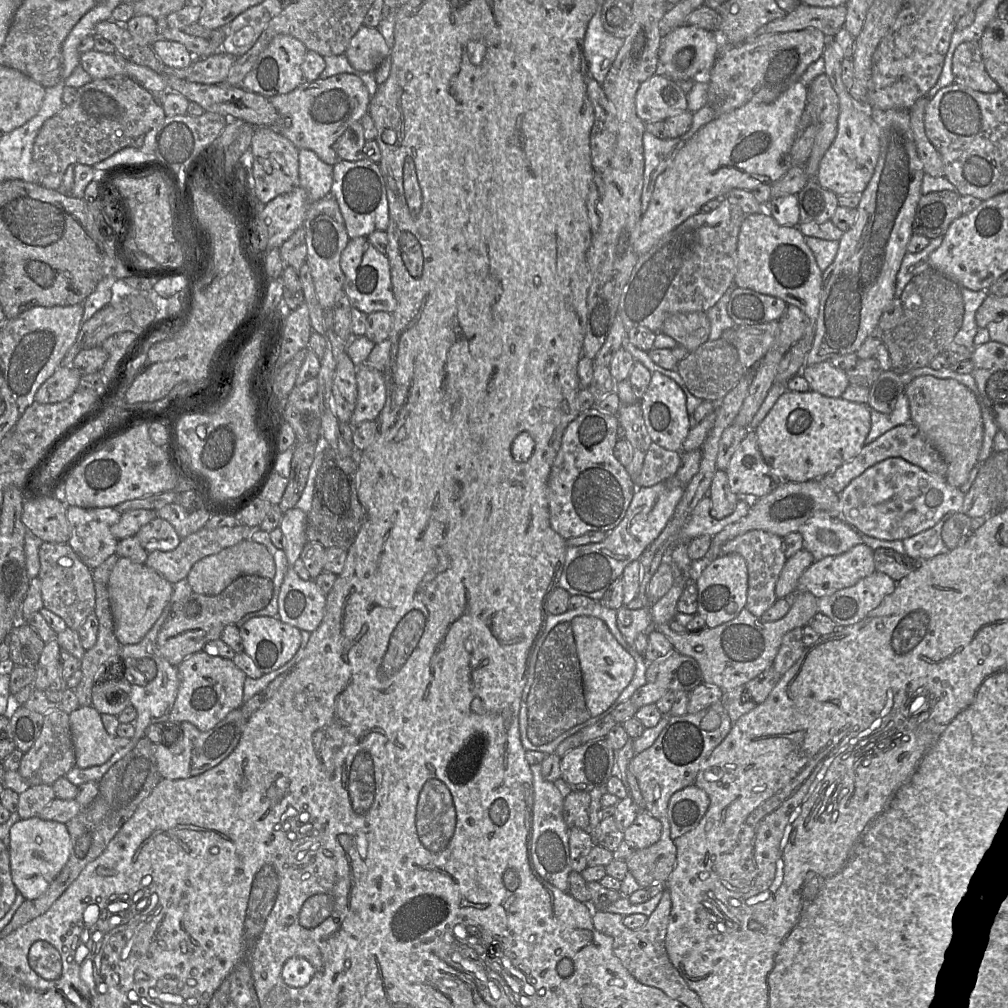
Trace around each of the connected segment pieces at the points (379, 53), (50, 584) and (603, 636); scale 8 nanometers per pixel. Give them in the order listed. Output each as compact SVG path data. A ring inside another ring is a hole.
M362 25L351 38L345 55L350 65L363 72L373 72L391 53L377 27Z
M44 542L39 548L41 595L44 608L62 618L66 625L78 631L95 610L95 589L92 570L65 544Z
M578 616L573 618L571 624L580 661L586 706L591 716L597 716L608 710L631 682L635 672L635 660L601 619Z

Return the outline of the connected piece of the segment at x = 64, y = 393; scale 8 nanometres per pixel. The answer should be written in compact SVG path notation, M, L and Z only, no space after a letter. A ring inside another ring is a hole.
M59 365L37 390L35 402L58 403L66 400L77 390L81 375L73 367Z

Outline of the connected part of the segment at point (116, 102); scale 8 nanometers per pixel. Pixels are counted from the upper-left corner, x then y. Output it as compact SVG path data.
M131 77L92 80L78 88L73 102L64 105L40 128L33 146L39 184L57 190L69 165L94 166L125 147L154 154L156 135L165 117L153 94Z

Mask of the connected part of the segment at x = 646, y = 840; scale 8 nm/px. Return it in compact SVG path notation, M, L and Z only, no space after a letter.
M641 810L634 822L626 828L624 841L635 850L647 848L655 844L661 837L661 822L645 810Z

